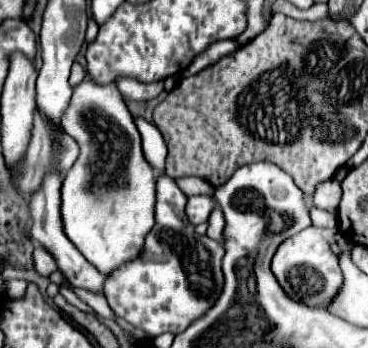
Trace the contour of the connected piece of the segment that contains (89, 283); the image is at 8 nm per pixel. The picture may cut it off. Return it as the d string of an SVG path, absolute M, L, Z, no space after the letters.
M49 174L45 176L45 184L43 188L39 188L33 196L29 196L31 202L31 216L33 216L33 228L31 228L31 236L33 240L37 240L41 246L45 246L57 260L59 270L69 278L69 282L75 288L83 288L89 290L93 294L103 294L107 276L103 276L93 264L89 264L85 260L85 256L71 244L71 240L65 236L63 232L63 222L61 222L61 214L59 214L59 206L61 206L61 176L57 174Z

